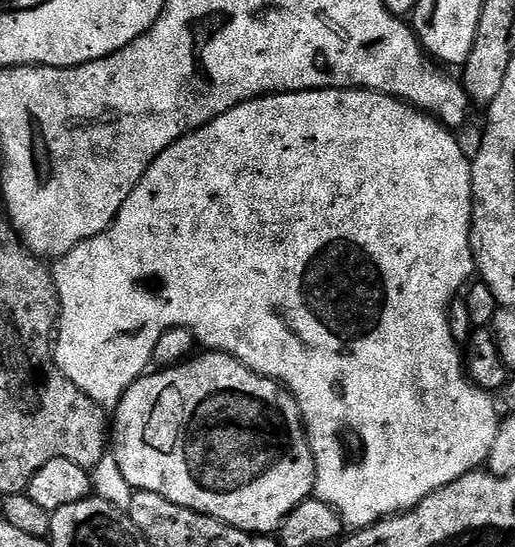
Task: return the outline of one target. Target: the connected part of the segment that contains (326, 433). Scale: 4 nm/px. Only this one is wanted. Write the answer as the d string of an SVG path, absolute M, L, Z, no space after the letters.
M308 89L302 93L275 93L272 95L262 95L245 101L241 105L236 105L231 111L219 115L211 123L207 123L202 129L197 129L193 133L188 133L183 139L179 139L171 147L164 149L151 163L151 167L139 179L135 191L127 195L127 203L119 211L119 215L108 227L99 235L79 243L67 255L56 258L52 262L51 272L53 282L57 288L57 303L59 306L59 316L57 318L57 328L55 330L55 344L53 347L53 362L63 371L63 375L79 387L92 401L102 407L116 407L123 399L123 395L137 381L138 377L146 376L151 362L154 360L153 352L160 337L173 328L189 329L198 342L205 344L204 348L209 351L219 353L230 353L248 367L252 373L258 373L260 377L270 377L271 380L280 383L288 389L292 400L297 400L297 405L301 408L300 420L303 422L303 433L309 436L309 445L313 448L313 465L317 468L317 485L315 481L316 500L327 503L338 513L342 522L346 526L353 525L354 530L368 529L371 525L376 525L379 521L384 521L387 517L395 517L398 513L405 513L409 509L414 509L427 495L447 487L451 483L458 481L463 475L480 470L486 464L491 455L491 447L494 446L499 416L497 417L498 402L492 401L488 397L486 390L480 385L473 384L469 379L466 362L463 360L462 350L457 350L457 341L453 338L453 329L449 326L449 304L458 297L459 294L470 284L474 276L475 266L472 251L472 203L470 201L471 164L470 154L461 150L461 145L452 137L450 130L442 125L435 117L430 117L428 113L414 109L405 101L398 101L396 97L390 97L387 93L376 93L370 89Z

